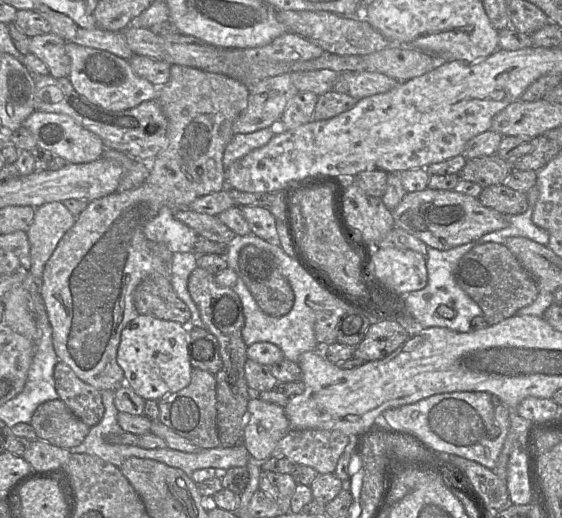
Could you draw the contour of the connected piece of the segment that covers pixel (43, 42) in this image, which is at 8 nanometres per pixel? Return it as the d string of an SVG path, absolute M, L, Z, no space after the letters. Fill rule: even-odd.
M50 32L30 38L30 53L37 56L48 67L54 78L69 77L71 61L65 51L66 41Z

